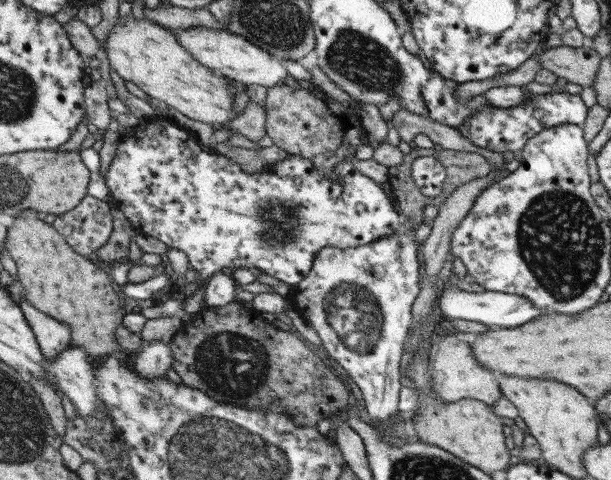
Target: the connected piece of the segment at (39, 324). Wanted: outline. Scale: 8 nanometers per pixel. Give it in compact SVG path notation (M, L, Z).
M26 300L19 301L19 308L24 313L27 323L33 327L37 343L47 359L59 355L70 343L71 332L68 325L33 309L33 305Z

